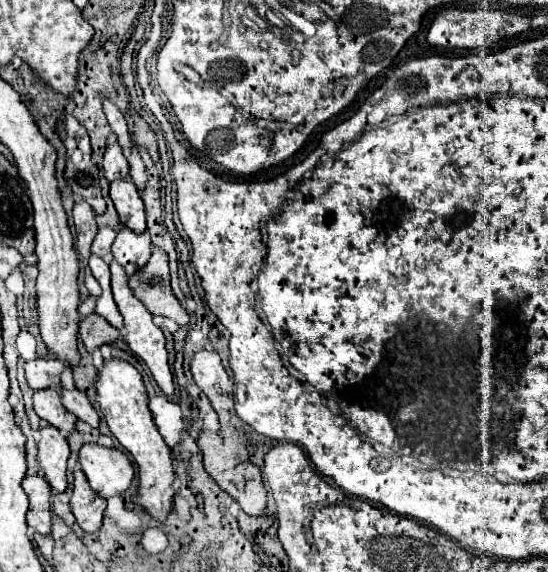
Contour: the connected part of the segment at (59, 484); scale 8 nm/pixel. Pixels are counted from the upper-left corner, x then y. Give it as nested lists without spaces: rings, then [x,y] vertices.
[[[51,425],[39,429],[41,439],[37,443],[37,463],[39,471],[43,473],[49,487],[57,493],[67,489],[67,459],[69,459],[69,445],[67,439],[53,429]]]

